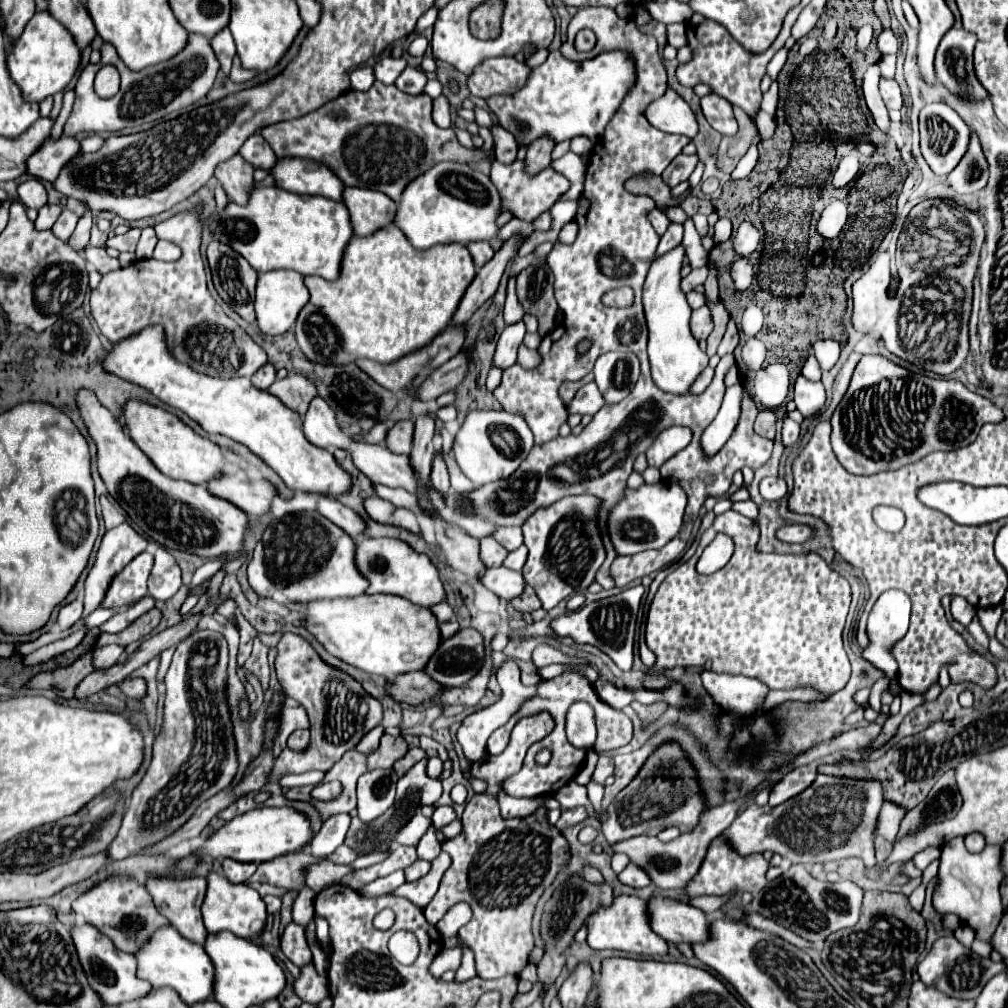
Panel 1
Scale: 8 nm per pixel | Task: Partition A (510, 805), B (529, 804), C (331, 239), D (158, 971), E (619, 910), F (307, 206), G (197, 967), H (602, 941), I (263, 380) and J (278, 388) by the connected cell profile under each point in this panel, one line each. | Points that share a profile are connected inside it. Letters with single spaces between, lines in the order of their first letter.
A B
C F
D G
E H
I
J

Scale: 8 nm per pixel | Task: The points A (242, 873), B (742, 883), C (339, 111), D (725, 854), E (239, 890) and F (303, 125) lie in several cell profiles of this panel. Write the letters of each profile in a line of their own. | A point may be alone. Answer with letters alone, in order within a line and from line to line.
A
B D
C F
E

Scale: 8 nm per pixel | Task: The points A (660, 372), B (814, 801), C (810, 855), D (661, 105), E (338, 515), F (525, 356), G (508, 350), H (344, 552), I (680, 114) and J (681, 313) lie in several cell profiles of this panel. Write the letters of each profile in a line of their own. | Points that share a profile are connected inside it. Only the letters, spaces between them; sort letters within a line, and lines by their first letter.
A J
B C
D I
E
F
G
H

